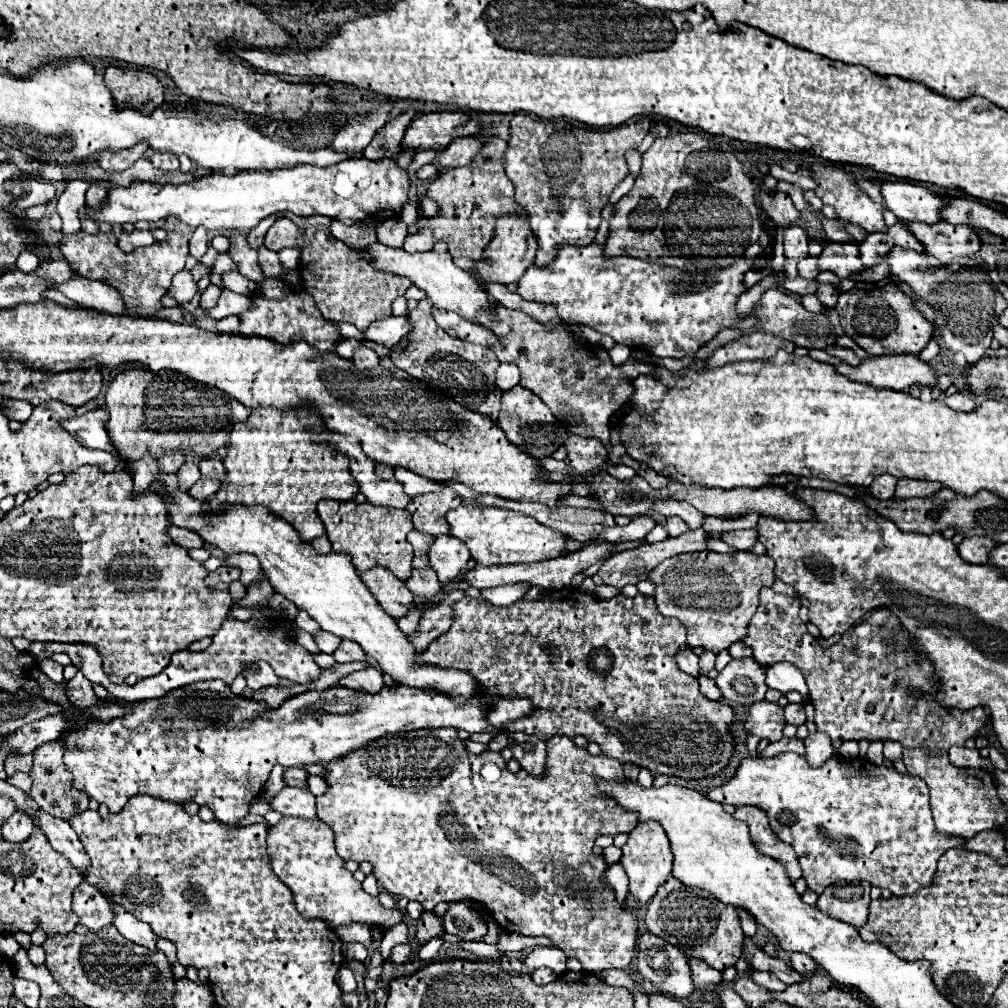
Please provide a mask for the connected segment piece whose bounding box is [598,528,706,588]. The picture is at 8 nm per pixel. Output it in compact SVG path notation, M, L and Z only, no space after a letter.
M696 528L696 530L686 530L682 536L676 536L676 538L666 538L664 542L656 542L656 544L644 544L636 550L626 550L626 552L620 552L620 554L612 554L604 564L602 568L598 570L598 576L602 578L604 584L610 584L610 586L616 586L616 588L624 588L628 584L638 584L642 580L648 580L652 568L656 568L660 562L664 562L666 558L672 558L672 556L678 556L678 554L684 554L684 552L700 552L700 550L706 550L706 538L704 538L704 532L702 528Z

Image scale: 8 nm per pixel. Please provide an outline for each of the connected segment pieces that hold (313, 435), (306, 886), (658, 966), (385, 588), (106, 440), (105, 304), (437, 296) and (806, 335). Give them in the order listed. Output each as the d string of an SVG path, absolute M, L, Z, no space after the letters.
M260 408L258 412L250 412L250 416L244 420L244 422L236 422L230 436L228 436L228 452L226 452L226 458L224 458L224 466L226 466L226 476L222 480L222 488L214 494L214 500L210 502L212 506L220 506L220 504L248 504L248 506L254 506L254 504L264 504L268 508L272 508L272 512L276 512L276 516L284 518L286 522L290 524L296 524L296 532L300 534L302 540L306 542L312 542L314 538L322 536L324 534L324 524L320 520L320 516L316 514L316 504L322 500L322 498L334 498L334 500L352 500L356 494L358 494L358 482L354 480L354 476L350 474L350 460L346 460L346 456L342 456L340 452L334 452L330 448L330 430L328 428L322 428L322 416L318 416L318 412L278 412L274 408Z
M282 816L276 826L268 828L268 856L274 874L292 890L294 904L304 918L318 918L336 930L354 922L390 928L402 922L398 908L384 908L378 898L368 898L362 884L344 868L344 860L336 854L334 832L318 818L302 820Z
M646 932L638 940L636 966L642 978L648 978L662 994L686 998L694 992L692 974L686 956L666 940Z
M374 566L364 574L360 574L360 578L366 584L366 588L374 594L378 604L384 608L384 612L390 614L392 618L400 618L412 608L414 600L412 592L390 570Z
M98 408L98 410L86 412L82 416L62 420L62 428L66 432L70 432L76 440L80 440L82 446L106 450L106 452L118 456L118 452L108 436L106 422L108 422L108 412L104 408Z
M74 276L66 284L54 284L54 288L84 308L92 308L106 314L130 314L124 306L122 296L108 284Z
M380 242L368 244L364 248L354 248L354 250L364 254L364 258L374 264L374 268L378 268L382 272L390 272L390 274L410 278L414 286L418 286L420 290L424 290L428 294L428 300L436 308L442 308L446 312L456 312L464 320L476 322L476 312L478 310L492 310L494 308L494 302L488 300L488 294L478 284L478 280L474 276L470 276L468 272L464 272L462 268L454 266L452 256L448 252L442 252L442 254L438 254L438 252L410 254L404 248L390 248L390 246L384 246Z
M768 290L762 294L762 314L760 316L760 326L758 330L766 330L766 332L772 332L776 336L782 336L784 340L794 340L796 346L802 346L802 348L818 348L818 350L824 350L828 346L834 346L836 344L836 332L834 332L834 326L830 324L830 320L826 318L826 314L814 314L814 312L808 312L796 298L792 298L790 294L782 292L782 290Z

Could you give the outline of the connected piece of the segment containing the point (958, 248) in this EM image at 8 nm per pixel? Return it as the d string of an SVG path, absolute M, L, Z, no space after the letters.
M912 222L908 226L914 232L914 236L922 240L926 254L942 262L952 262L954 258L960 256L972 256L982 246L980 236L970 226L954 226L948 222L938 224Z

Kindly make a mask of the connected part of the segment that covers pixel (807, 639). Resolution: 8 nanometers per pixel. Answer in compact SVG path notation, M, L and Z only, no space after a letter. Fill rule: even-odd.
M762 588L760 606L742 642L754 650L758 664L770 666L786 660L804 674L810 700L816 708L816 726L832 738L834 748L840 748L846 740L896 740L906 748L928 746L948 750L954 744L964 746L984 726L988 718L984 708L942 708L932 696L916 698L906 692L906 688L934 688L934 668L926 654L912 648L910 638L906 638L906 632L890 610L876 610L868 620L844 632L842 640L830 648L822 648L808 634L806 624L798 618L798 610L800 602L796 598ZM868 704L874 704L872 714L866 712Z

